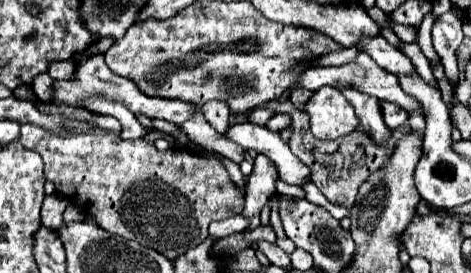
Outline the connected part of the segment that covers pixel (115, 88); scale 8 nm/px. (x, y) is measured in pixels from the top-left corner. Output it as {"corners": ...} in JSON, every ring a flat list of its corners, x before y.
{"corners":[[92,55,86,61,78,63,78,69,74,73,72,81,56,81,54,85,54,103,68,103,68,105,80,105,80,101,84,97,108,97,108,99,116,99,122,101,132,113,142,113,146,117,158,117,176,125,182,125,184,121,194,117,194,107,190,103,182,103,182,101,174,101,174,99,158,99,158,97,148,97,142,95,142,91,138,91,138,87,134,87,134,83,126,77,120,77,116,73,112,73,104,61,104,55]]}

